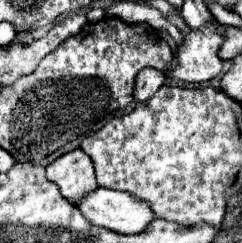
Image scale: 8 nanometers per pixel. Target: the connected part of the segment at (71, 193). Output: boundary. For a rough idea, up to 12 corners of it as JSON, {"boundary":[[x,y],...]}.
{"boundary":[[80,148],[54,160],[46,176],[72,204],[98,190]]}

